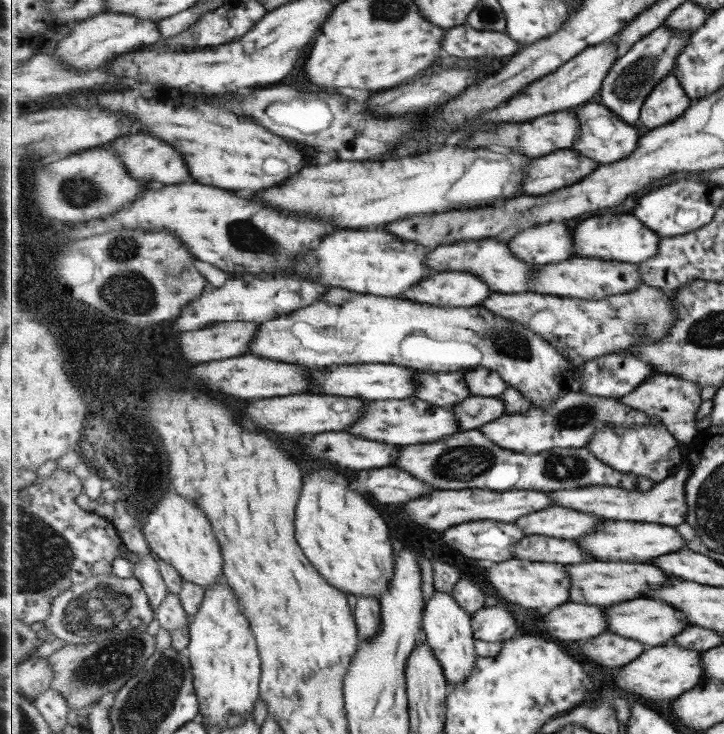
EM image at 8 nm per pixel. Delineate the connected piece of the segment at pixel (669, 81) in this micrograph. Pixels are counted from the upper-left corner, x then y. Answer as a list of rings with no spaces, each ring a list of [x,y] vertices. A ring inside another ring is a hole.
[[[669,74],[667,78],[661,79],[661,84],[653,89],[644,103],[641,124],[651,131],[671,124],[683,117],[693,103],[681,80]]]

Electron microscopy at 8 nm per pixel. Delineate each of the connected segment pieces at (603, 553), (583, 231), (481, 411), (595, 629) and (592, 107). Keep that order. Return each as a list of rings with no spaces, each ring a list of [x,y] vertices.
[[[607,520],[605,526],[601,526],[601,530],[597,530],[597,534],[588,534],[587,537],[581,537],[576,540],[581,547],[589,552],[593,552],[593,556],[597,560],[603,562],[652,562],[659,556],[667,557],[669,554],[677,554],[679,550],[685,550],[687,547],[683,534],[674,526],[665,526],[661,523],[654,522],[613,522]]]
[[[623,214],[623,216],[599,216],[599,218],[589,218],[581,226],[575,227],[575,244],[577,244],[577,256],[589,256],[589,258],[603,258],[603,260],[619,260],[619,262],[633,263],[649,261],[659,252],[659,242],[662,237],[655,234],[656,231],[649,230],[639,218],[633,214]]]
[[[473,396],[451,407],[456,413],[460,430],[480,429],[507,414],[506,402],[501,397]]]
[[[569,602],[561,606],[561,610],[553,610],[539,622],[539,630],[547,632],[551,638],[557,638],[561,642],[575,642],[585,638],[595,638],[603,632],[607,632],[605,610],[601,612],[599,606],[587,604],[575,604]]]
[[[588,102],[585,105],[575,107],[579,111],[581,125],[581,136],[577,138],[575,150],[580,151],[601,164],[611,164],[627,158],[637,146],[639,146],[639,132],[629,123],[623,122],[613,111],[609,110],[606,105]]]

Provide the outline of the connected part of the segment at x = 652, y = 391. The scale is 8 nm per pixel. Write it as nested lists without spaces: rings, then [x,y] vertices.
[[[657,373],[619,400],[627,406],[631,406],[648,414],[648,416],[660,418],[663,424],[672,431],[672,436],[682,444],[692,445],[694,440],[701,433],[701,430],[698,428],[696,414],[704,405],[704,401],[701,397],[700,385],[692,380]]]

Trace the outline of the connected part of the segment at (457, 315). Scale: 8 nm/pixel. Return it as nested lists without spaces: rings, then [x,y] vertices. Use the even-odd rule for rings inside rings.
[[[355,291],[352,293],[354,297],[351,302],[331,304],[321,299],[277,320],[263,322],[253,338],[253,344],[249,346],[249,352],[279,362],[297,362],[309,368],[371,362],[395,364],[395,356],[403,338],[411,334],[425,334],[435,340],[457,340],[475,346],[477,350],[481,350],[481,360],[471,358],[469,366],[496,370],[507,384],[530,398],[535,407],[550,408],[563,394],[570,391],[568,382],[575,373],[573,364],[548,339],[520,322],[495,314],[481,305],[429,306],[424,302],[413,302],[409,298],[387,298]],[[377,342],[381,342],[381,348],[387,350],[375,350]]]

